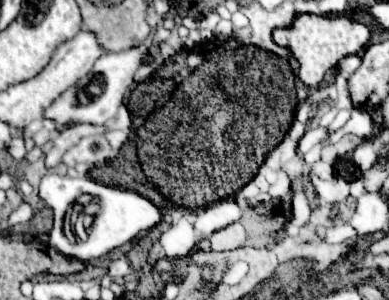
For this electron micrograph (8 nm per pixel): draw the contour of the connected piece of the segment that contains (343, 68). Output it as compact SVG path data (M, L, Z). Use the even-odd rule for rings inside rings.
M348 55L348 57L344 57L344 59L338 63L338 73L348 79L348 77L358 69L358 65L360 65L360 57L358 57L358 55Z

